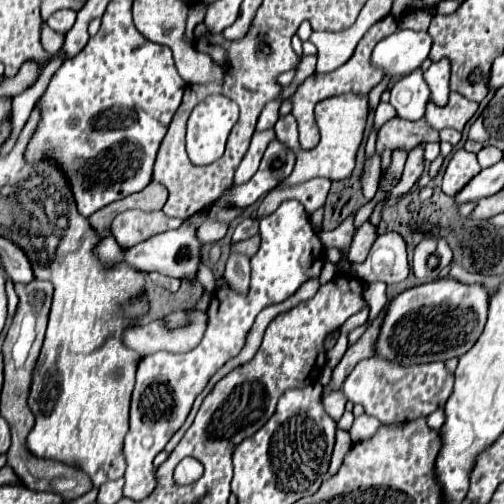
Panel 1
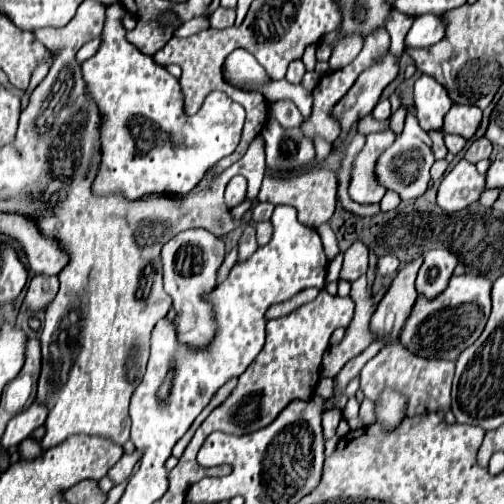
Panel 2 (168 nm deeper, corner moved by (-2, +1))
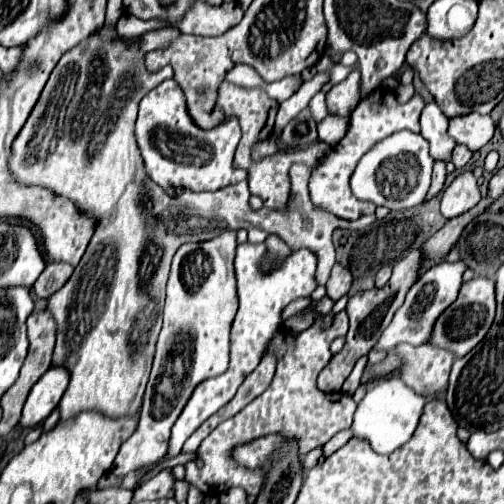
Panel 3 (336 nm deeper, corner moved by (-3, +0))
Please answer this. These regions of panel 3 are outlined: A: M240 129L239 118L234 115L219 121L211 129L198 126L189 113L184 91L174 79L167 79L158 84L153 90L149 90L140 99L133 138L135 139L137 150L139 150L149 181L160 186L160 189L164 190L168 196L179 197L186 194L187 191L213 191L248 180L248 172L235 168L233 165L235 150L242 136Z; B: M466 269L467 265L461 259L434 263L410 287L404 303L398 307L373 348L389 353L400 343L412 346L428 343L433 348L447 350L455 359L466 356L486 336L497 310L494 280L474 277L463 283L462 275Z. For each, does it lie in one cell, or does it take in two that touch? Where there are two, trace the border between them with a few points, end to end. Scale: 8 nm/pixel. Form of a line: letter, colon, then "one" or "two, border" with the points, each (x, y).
A: one
B: two, border (463, 283), (454, 301), (432, 323), (427, 342)

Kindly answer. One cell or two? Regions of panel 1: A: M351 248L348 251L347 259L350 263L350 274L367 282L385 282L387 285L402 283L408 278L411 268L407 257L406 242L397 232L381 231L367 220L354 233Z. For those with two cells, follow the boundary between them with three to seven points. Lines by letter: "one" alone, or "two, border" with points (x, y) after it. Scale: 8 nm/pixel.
A: two, border (380, 232), (366, 257), (362, 261), (350, 263)

